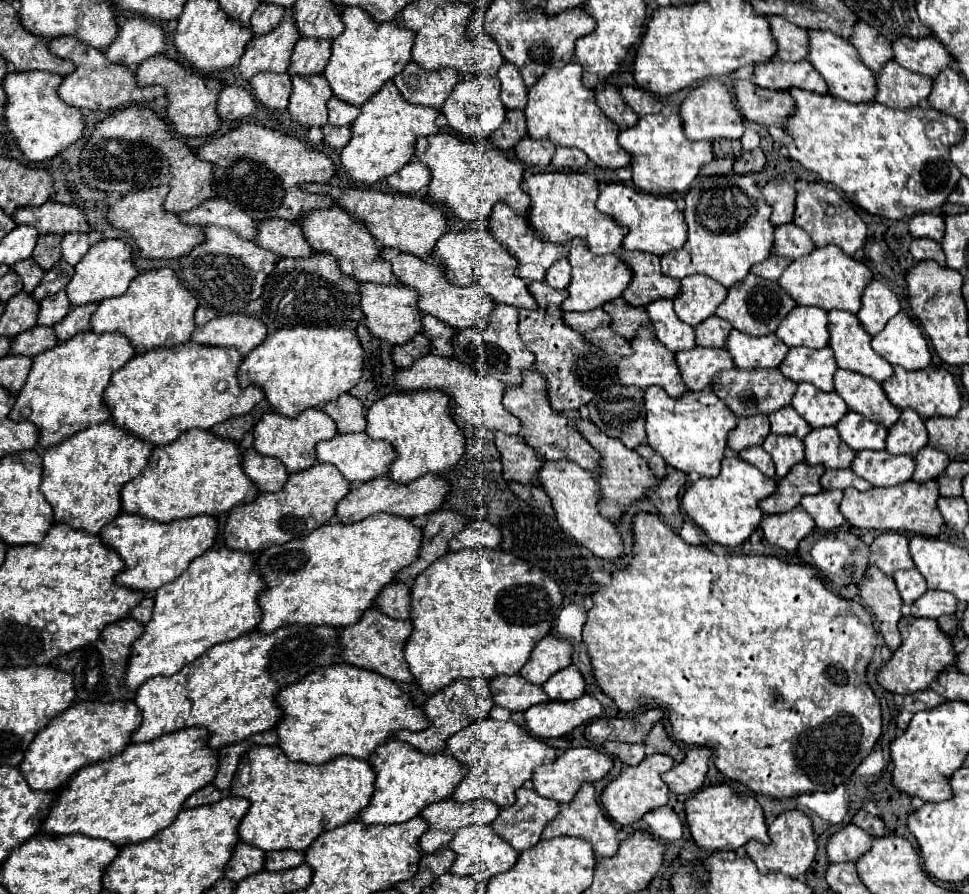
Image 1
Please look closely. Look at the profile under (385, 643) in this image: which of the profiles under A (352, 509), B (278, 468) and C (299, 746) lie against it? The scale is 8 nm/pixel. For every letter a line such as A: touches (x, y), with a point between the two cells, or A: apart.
A: apart
B: apart
C: touches (373, 671)

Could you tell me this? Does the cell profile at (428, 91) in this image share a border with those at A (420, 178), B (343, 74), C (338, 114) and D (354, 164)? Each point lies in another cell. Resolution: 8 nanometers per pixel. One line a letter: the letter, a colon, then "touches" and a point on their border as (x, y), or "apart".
A: apart
B: touches (401, 70)
C: apart
D: touches (412, 102)

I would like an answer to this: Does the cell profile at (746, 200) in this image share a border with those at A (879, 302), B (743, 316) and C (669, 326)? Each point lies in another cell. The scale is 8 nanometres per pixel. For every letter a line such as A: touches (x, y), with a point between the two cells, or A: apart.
A: apart
B: touches (740, 281)
C: apart

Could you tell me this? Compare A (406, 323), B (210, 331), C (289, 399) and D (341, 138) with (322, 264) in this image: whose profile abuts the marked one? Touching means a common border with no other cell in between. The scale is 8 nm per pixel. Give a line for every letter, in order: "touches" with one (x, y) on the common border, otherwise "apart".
A: touches (358, 302)
B: touches (265, 325)
C: touches (309, 326)
D: apart

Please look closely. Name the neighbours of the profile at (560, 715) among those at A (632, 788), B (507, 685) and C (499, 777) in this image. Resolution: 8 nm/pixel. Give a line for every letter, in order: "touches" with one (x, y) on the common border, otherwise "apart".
A: apart
B: touches (535, 704)
C: touches (534, 735)

